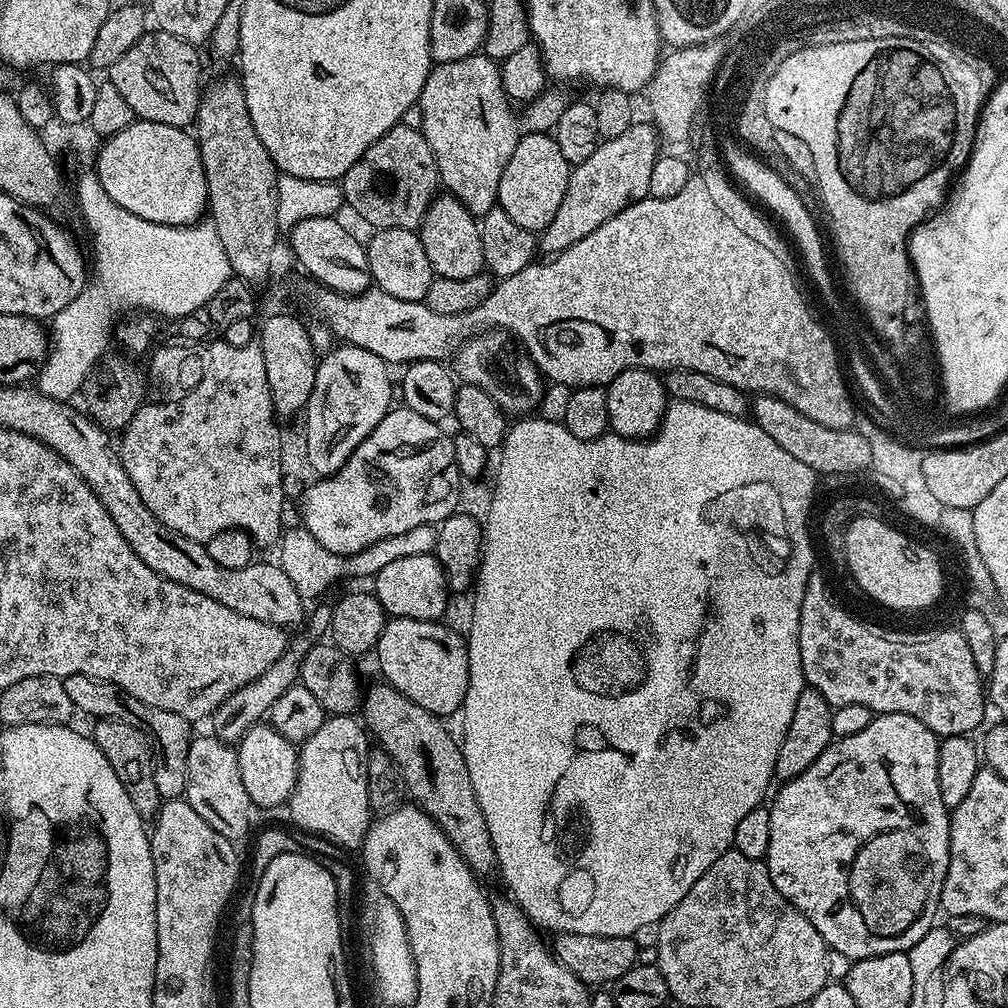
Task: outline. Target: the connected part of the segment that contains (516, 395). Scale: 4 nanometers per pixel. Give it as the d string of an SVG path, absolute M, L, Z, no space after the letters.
M489 330L471 336L457 352L454 353L454 372L463 383L478 386L486 390L494 402L506 414L532 414L539 409L540 400L544 397L545 377L536 369L536 363L527 352L507 332Z

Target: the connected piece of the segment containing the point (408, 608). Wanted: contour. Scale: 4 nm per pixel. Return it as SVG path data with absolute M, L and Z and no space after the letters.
M416 552L413 556L396 556L381 566L376 576L374 595L389 617L439 621L443 617L440 615L448 608L450 589L435 555Z

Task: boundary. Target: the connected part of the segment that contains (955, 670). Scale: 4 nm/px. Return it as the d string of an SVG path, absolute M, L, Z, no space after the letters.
M813 574L808 579L806 590L802 594L802 610L800 611L800 625L798 626L798 650L802 658L802 674L807 687L818 690L818 694L822 694L822 698L826 698L826 702L831 704L833 708L841 708L842 706L866 706L873 712L879 714L881 712L897 712L898 714L910 714L910 718L918 718L918 722L922 722L928 727L937 738L946 736L967 736L975 733L975 728L984 720L984 704L986 708L986 680L980 675L978 666L974 666L974 657L970 654L970 646L966 646L966 638L962 638L962 634L955 627L944 628L941 632L932 632L929 636L904 636L901 640L895 640L892 636L887 636L884 632L879 632L876 628L871 628L868 624L863 624L856 616L851 616L846 609L840 604L835 604L828 597L828 588L824 585L824 580L820 574Z

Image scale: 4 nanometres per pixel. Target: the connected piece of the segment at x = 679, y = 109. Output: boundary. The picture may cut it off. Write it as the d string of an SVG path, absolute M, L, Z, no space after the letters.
M723 39L707 40L705 44L695 44L689 48L672 48L656 66L652 81L648 83L648 112L651 123L661 137L684 140L688 131L697 123L699 108L709 94L713 76L724 60L726 44Z

